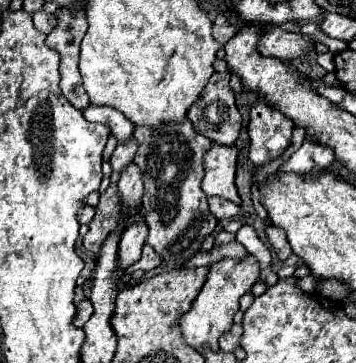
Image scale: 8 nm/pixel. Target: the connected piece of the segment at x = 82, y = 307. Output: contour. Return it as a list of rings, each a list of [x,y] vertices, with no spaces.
[[[88,299],[80,301],[80,303],[78,303],[78,319],[76,319],[78,327],[84,327],[84,323],[86,323],[86,321],[92,317],[92,313],[94,313],[94,307],[92,307],[92,303],[90,303]]]

